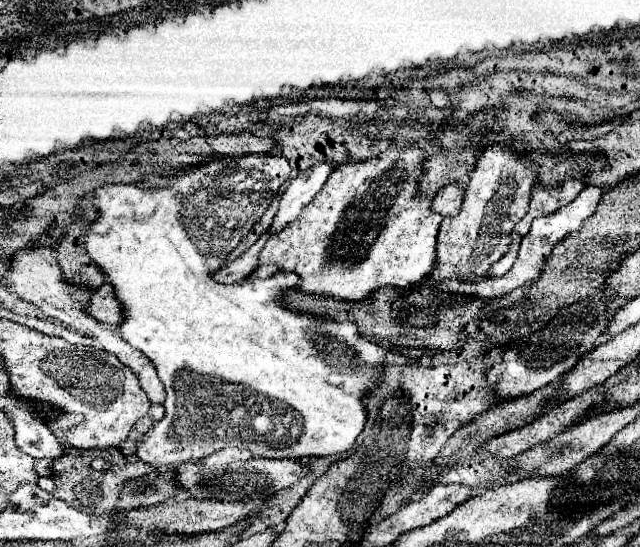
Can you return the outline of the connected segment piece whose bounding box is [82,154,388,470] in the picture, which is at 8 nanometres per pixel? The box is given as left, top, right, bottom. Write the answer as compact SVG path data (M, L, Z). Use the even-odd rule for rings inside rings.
M244 154L244 156L224 156L224 158L210 158L206 162L200 162L192 166L190 170L182 174L166 174L170 184L158 186L158 188L140 188L138 184L104 184L96 188L92 204L98 212L98 218L92 220L82 234L84 248L88 256L100 266L100 270L108 276L108 282L114 288L114 298L118 300L124 322L118 326L120 338L124 338L130 346L138 348L142 354L146 354L152 364L156 366L162 384L166 386L166 414L160 422L152 426L152 430L138 442L138 458L144 460L146 464L166 470L170 466L180 466L182 462L200 460L202 456L208 456L220 448L226 446L246 446L252 454L252 458L322 458L322 456L332 456L332 454L348 454L354 448L356 438L364 430L364 424L368 420L368 410L364 408L364 398L370 396L380 382L384 380L384 370L386 370L386 356L388 350L382 346L366 340L360 336L356 322L336 322L332 318L322 318L312 312L304 310L292 310L286 306L284 296L288 290L294 290L298 286L298 274L294 272L278 272L276 276L270 278L270 282L264 280L244 280L242 284L232 284L224 286L214 280L214 272L218 272L226 262L228 254L240 244L240 240L252 230L252 226L262 218L274 196L278 194L280 186L290 180L292 166L284 156L274 156L274 154Z

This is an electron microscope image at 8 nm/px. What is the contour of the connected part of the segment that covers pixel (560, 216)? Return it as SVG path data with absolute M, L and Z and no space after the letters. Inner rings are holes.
M586 186L584 192L580 192L570 204L566 204L558 212L550 214L548 218L534 220L532 232L528 232L520 242L520 252L518 252L518 258L516 258L516 264L512 266L512 270L504 278L486 278L482 282L482 294L486 294L486 298L500 298L500 296L504 296L504 294L508 294L508 292L512 292L512 290L516 290L520 286L532 286L534 282L538 282L540 276L542 276L542 270L546 268L546 262L548 262L548 256L550 256L552 248L560 240L564 240L570 232L580 228L588 218L594 216L594 210L596 210L600 198L602 198L600 188Z

